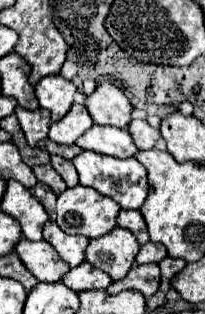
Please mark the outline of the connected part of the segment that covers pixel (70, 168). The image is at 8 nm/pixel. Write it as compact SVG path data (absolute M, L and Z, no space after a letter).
M51 156L51 164L59 172L59 176L65 180L67 186L77 186L79 184L79 176L77 176L77 170L75 170L73 162L69 162L61 156Z

